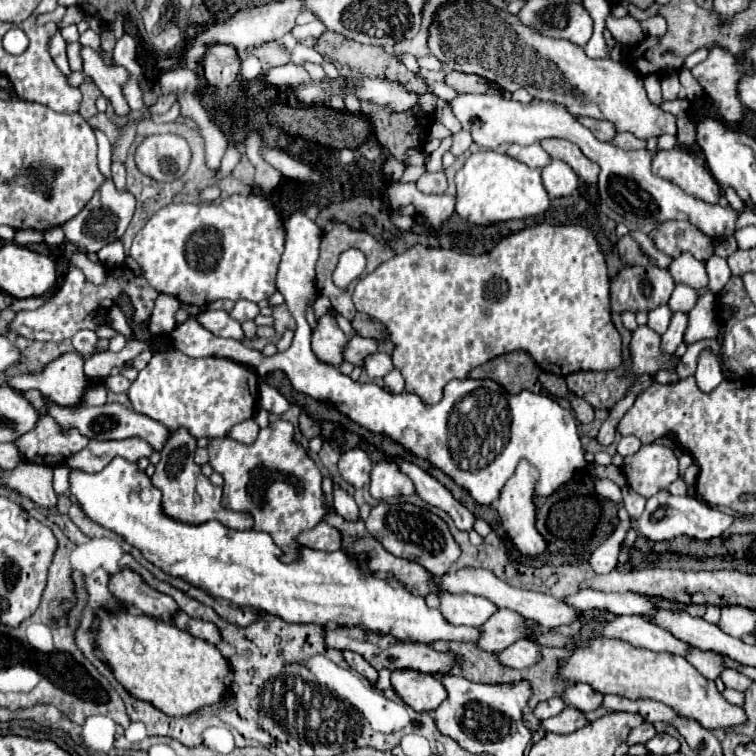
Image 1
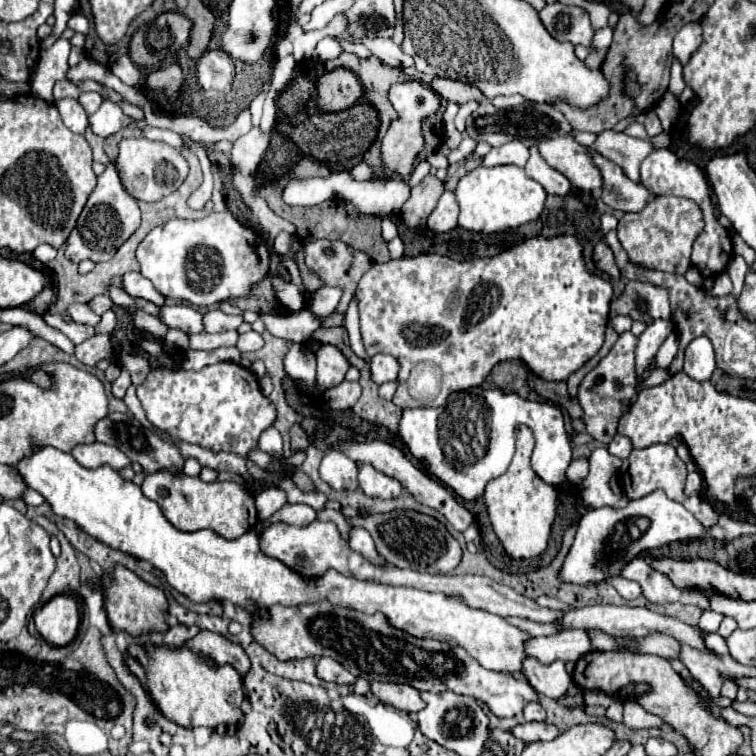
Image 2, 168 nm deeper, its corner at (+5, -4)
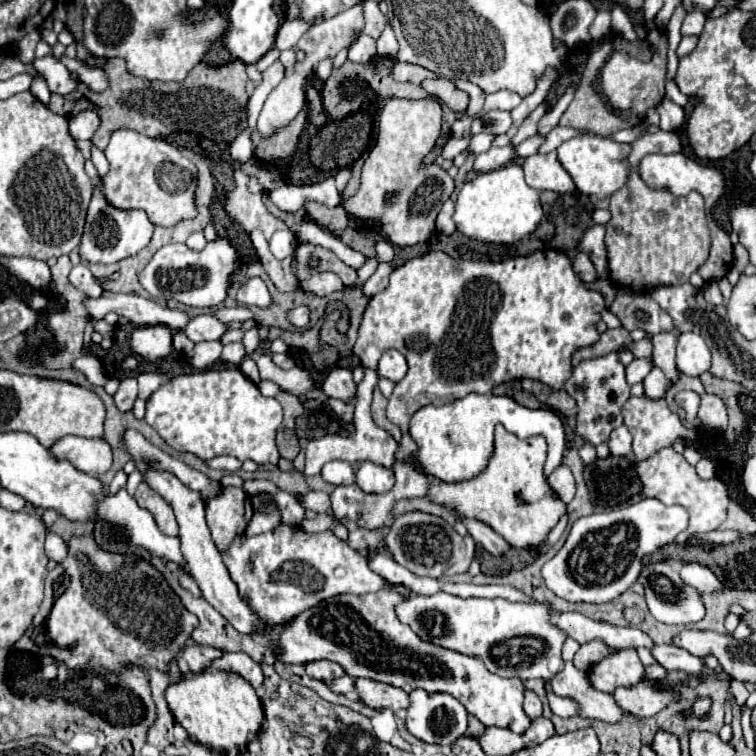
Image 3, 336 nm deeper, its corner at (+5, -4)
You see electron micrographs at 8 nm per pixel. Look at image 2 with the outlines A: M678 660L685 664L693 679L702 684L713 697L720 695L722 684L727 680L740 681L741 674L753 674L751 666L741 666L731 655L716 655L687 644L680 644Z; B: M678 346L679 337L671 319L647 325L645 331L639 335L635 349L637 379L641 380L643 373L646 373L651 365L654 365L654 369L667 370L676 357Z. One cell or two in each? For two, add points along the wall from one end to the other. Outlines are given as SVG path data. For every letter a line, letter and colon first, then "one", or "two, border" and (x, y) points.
A: one
B: two, border (674, 331), (662, 342), (656, 351), (653, 364)

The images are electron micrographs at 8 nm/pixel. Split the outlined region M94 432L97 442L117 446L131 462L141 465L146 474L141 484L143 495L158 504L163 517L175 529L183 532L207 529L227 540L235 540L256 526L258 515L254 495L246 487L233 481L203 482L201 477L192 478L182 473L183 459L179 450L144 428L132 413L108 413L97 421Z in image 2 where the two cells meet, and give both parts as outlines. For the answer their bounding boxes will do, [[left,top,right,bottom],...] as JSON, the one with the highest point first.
[[94,412,183,476],[141,469,258,540]]

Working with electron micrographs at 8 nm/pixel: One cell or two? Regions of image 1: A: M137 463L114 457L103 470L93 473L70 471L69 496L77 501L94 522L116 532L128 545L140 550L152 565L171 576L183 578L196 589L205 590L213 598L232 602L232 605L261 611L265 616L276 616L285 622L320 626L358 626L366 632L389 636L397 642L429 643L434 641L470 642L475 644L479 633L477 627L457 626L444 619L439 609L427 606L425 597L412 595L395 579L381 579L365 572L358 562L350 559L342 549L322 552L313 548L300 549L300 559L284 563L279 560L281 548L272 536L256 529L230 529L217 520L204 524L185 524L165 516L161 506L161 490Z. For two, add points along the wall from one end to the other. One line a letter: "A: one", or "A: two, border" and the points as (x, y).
A: one

